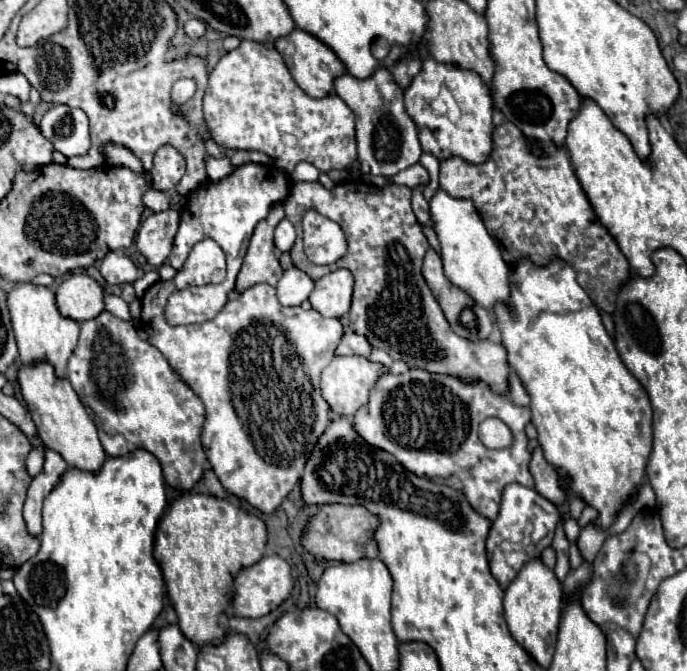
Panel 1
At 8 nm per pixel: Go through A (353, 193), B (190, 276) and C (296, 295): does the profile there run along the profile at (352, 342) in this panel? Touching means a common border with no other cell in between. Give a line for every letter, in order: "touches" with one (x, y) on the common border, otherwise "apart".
A: touches (362, 335)
B: touches (339, 341)
C: apart

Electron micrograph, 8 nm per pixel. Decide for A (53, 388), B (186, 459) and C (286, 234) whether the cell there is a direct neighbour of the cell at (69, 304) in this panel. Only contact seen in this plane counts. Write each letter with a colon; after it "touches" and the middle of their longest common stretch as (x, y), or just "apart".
A: apart
B: touches (93, 317)
C: apart

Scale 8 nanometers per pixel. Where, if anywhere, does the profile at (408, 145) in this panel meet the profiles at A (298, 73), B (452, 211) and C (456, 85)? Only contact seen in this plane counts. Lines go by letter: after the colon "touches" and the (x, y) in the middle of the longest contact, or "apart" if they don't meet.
A: touches (335, 78)
B: apart
C: touches (412, 120)

